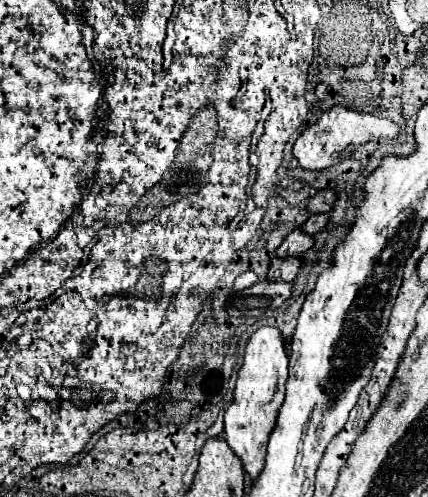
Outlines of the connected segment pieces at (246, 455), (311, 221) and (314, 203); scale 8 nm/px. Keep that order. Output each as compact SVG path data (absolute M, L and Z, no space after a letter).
M260 327L246 343L244 363L238 371L232 403L224 413L224 439L242 459L246 473L256 477L264 465L268 435L274 427L278 407L284 401L284 383L288 379L288 355L278 327Z
M310 215L308 217L308 221L300 227L306 235L314 235L314 233L318 233L324 225L326 225L326 221L328 221L328 215Z
M318 191L314 197L308 199L306 203L306 213L328 213L332 209L332 203L336 199L336 193L334 191Z

